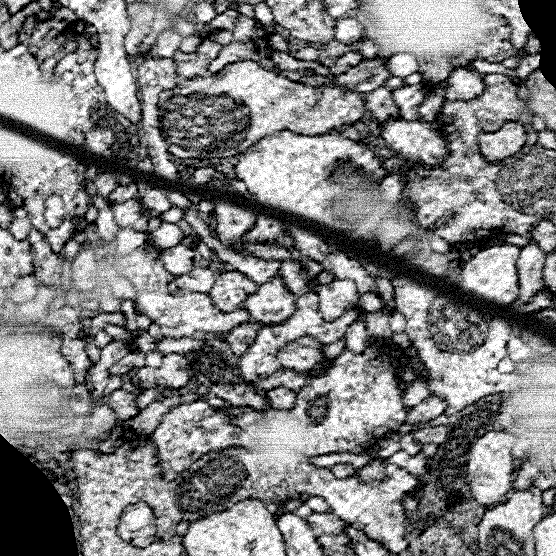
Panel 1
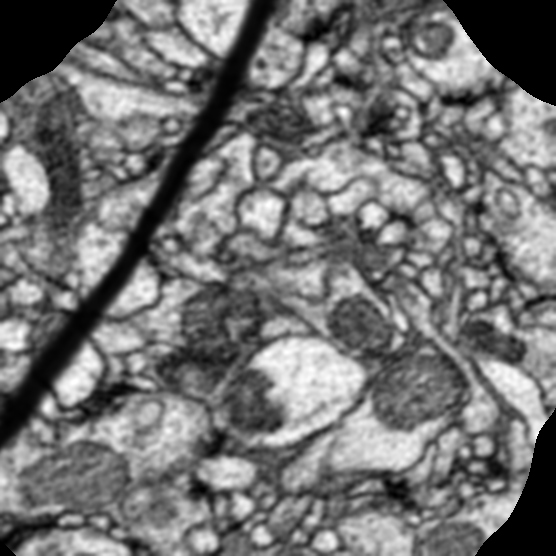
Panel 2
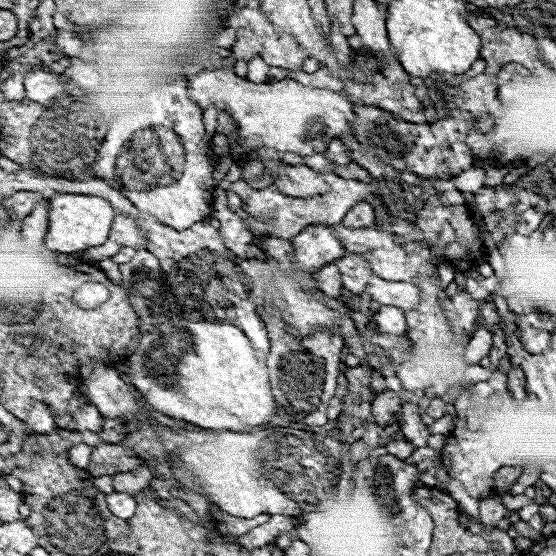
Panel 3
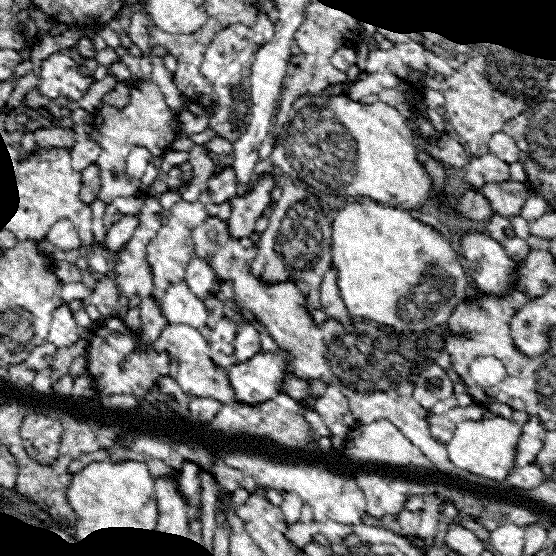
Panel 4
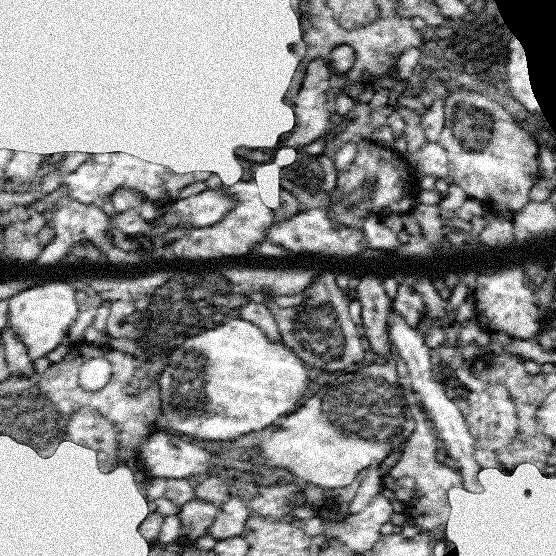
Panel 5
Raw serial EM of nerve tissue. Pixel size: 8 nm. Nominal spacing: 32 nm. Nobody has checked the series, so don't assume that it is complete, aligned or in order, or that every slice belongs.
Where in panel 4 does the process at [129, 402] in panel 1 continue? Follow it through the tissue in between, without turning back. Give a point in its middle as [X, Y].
[84, 384]

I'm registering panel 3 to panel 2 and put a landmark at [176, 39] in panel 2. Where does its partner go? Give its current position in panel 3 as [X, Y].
[375, 13]

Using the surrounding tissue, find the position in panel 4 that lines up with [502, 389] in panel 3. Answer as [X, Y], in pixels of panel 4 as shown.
[105, 185]

